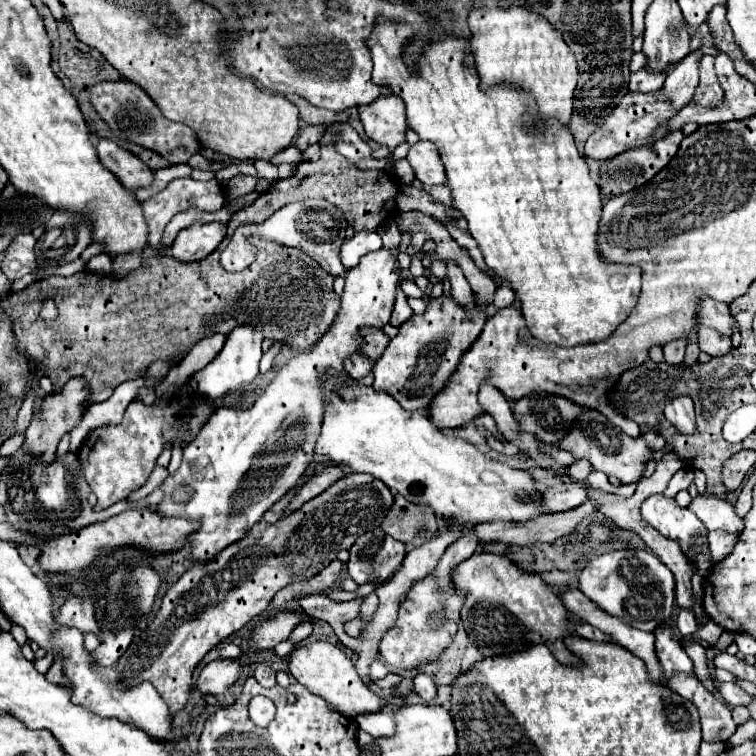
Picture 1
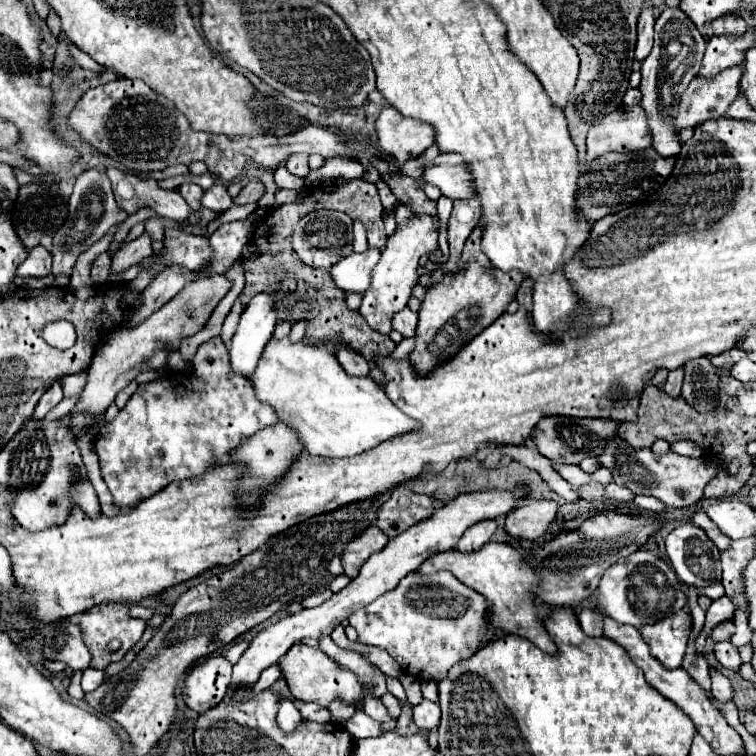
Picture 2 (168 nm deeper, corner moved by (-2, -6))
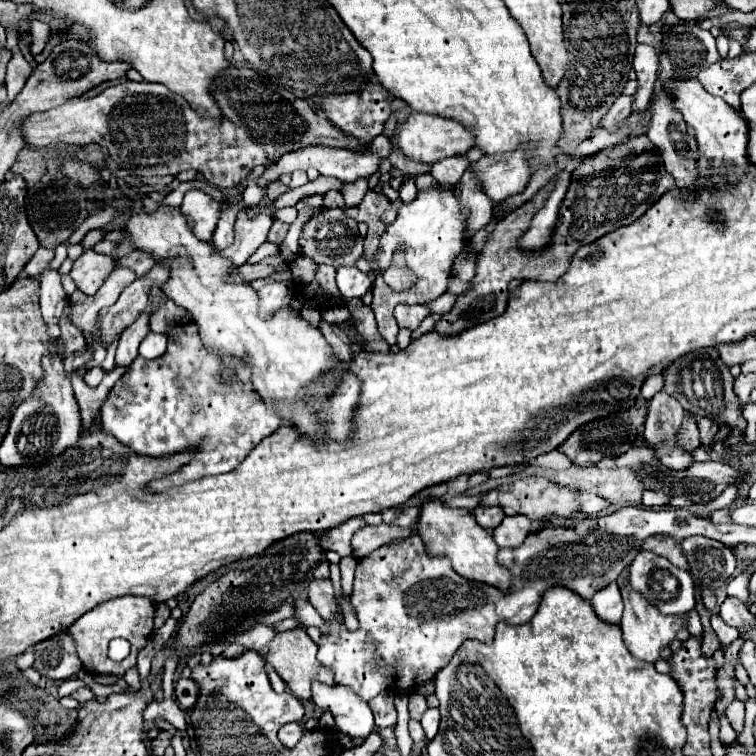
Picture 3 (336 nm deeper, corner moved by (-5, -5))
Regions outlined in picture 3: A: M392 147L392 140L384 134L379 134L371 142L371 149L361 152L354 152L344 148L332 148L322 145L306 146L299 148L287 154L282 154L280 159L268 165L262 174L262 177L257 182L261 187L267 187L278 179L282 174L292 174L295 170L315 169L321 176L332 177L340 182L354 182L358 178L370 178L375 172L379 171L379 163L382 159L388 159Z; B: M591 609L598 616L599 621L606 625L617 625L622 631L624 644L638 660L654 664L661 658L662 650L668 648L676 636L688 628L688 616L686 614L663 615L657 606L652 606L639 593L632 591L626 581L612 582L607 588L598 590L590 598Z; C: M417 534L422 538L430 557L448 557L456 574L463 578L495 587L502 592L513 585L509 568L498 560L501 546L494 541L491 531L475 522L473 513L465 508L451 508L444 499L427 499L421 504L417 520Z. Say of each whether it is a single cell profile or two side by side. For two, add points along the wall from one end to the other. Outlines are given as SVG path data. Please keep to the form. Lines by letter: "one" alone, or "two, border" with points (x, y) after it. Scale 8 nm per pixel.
A: one
B: two, border (620, 582), (618, 588), (622, 600), (622, 612), (618, 618), (618, 624)
C: one

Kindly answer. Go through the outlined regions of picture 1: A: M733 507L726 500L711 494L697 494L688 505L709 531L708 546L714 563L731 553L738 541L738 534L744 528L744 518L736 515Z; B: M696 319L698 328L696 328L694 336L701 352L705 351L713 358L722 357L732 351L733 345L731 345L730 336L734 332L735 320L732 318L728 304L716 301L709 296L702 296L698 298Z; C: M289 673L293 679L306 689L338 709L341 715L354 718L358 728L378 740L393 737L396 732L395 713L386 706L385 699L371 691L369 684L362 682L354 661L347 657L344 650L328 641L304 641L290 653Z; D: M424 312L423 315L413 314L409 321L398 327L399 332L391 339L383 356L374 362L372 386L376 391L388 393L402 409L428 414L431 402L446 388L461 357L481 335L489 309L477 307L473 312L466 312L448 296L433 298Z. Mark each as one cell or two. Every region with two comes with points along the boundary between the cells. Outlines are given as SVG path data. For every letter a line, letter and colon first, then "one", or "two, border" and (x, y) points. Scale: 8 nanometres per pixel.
A: two, border (709, 531), (711, 529), (722, 529), (737, 534)
B: two, border (698, 324), (705, 324), (729, 336)
C: two, border (385, 706), (377, 712), (360, 713), (353, 717)
D: one

